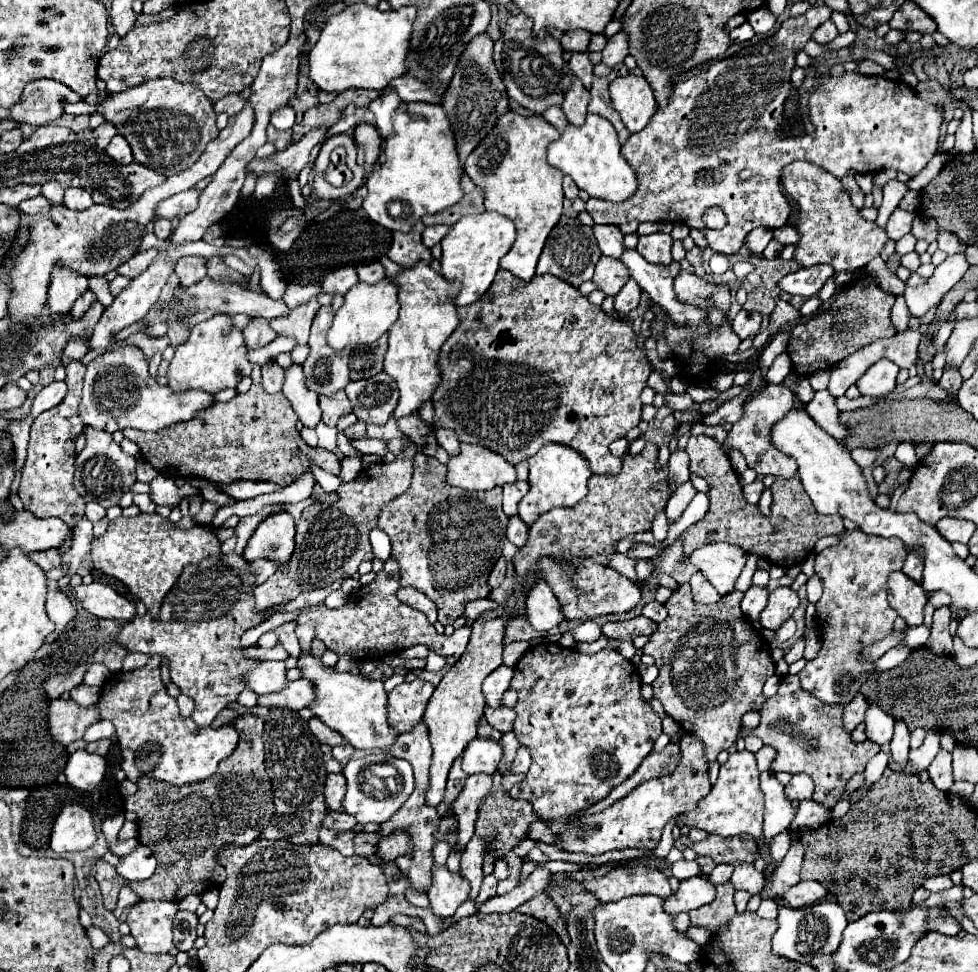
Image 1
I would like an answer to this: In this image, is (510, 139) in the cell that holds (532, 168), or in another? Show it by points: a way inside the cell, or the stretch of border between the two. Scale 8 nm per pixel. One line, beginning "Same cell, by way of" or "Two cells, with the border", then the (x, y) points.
Same cell, by way of (520, 155)

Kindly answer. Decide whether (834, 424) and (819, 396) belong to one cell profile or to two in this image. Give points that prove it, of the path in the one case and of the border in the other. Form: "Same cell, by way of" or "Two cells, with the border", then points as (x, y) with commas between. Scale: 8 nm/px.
Same cell, by way of (821, 397)

